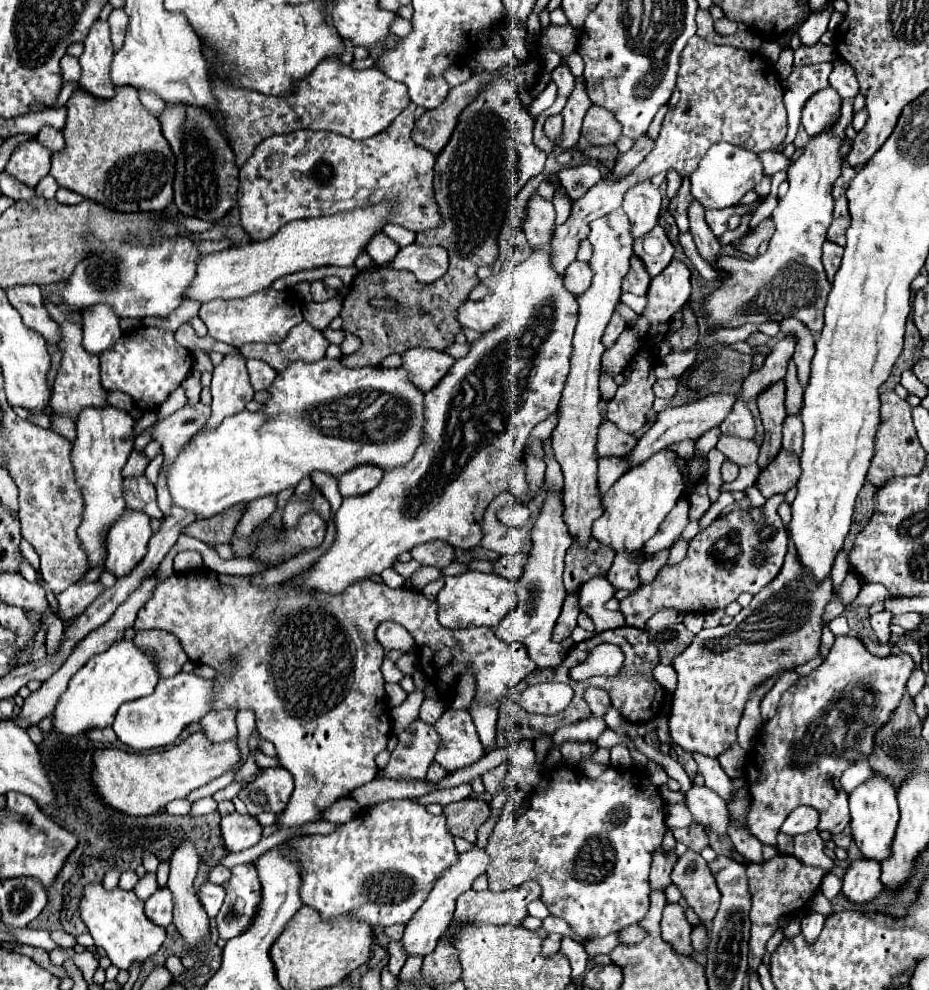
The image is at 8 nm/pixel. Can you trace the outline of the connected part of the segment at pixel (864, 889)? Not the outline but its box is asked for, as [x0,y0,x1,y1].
[843,857,883,903]

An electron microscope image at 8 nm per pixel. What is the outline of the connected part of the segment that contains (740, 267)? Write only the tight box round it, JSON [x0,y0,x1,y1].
[705,133,849,333]

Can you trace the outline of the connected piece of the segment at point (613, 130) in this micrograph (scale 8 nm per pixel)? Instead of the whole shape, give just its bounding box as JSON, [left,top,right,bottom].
[577,105,621,151]

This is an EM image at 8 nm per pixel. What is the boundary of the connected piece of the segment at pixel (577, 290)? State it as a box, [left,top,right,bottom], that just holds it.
[565,261,591,295]

